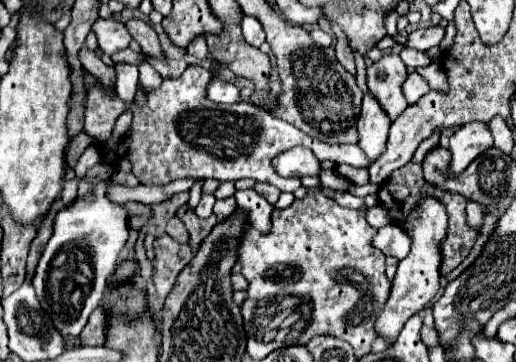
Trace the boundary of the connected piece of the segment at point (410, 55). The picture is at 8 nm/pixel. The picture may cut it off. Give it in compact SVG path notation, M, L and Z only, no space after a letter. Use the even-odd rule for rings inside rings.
M403 48L399 56L401 56L401 60L403 60L409 68L421 68L421 66L429 66L429 64L433 62L429 54L419 52L419 50L413 50L413 48Z

